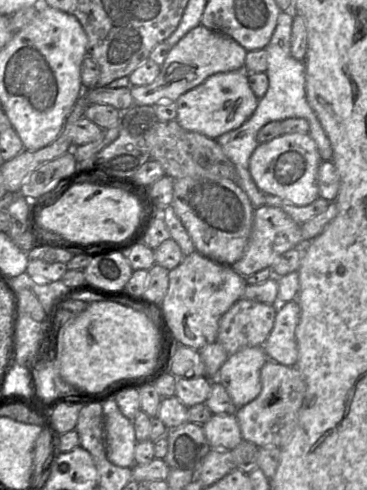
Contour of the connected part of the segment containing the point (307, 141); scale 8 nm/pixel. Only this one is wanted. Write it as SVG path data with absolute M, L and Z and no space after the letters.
M288 133L258 144L250 157L249 171L265 195L274 195L294 205L306 206L320 197L317 172L321 161L316 143L309 134Z

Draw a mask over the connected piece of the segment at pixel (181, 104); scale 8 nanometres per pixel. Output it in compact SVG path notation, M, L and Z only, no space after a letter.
M244 68L216 73L179 96L176 100L178 124L212 139L242 126L256 110L259 100L249 86L248 74Z

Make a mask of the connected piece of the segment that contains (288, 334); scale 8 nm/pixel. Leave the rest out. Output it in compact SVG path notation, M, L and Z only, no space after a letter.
M297 300L278 303L274 326L262 346L268 359L286 366L295 366L298 361L298 347L295 330L301 316Z

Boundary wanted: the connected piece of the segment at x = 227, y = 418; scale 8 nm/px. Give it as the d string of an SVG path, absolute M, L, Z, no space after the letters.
M213 414L202 427L214 449L233 450L243 440L235 414Z

